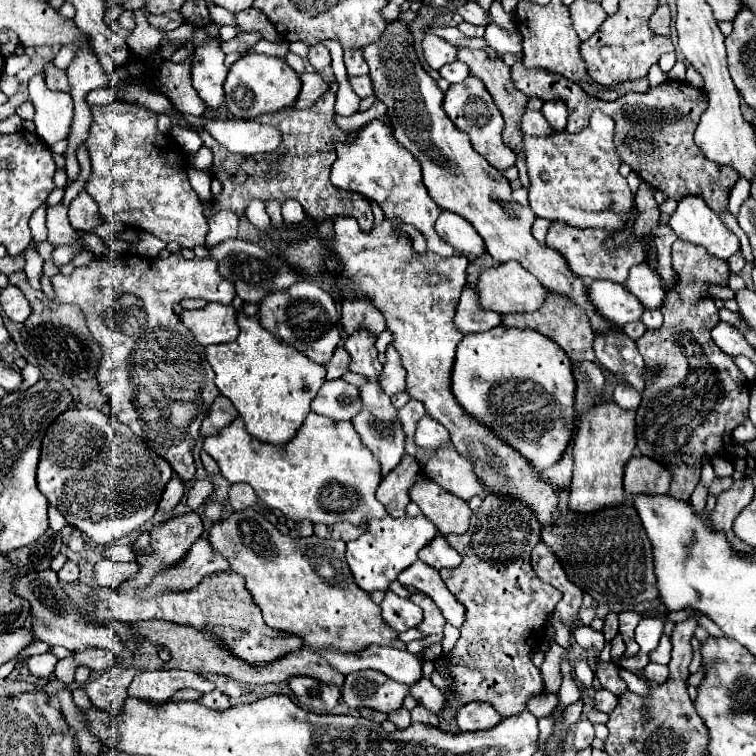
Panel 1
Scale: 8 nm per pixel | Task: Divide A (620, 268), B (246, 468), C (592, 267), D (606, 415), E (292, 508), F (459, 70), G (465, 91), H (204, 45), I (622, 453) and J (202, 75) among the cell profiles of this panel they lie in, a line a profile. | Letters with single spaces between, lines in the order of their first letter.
A C
B E
D I
F
G
H J

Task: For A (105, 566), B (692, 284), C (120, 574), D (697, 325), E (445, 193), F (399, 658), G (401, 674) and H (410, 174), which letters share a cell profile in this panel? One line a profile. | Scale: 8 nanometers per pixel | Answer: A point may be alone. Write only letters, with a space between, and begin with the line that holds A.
A C
B D
E
F G
H

